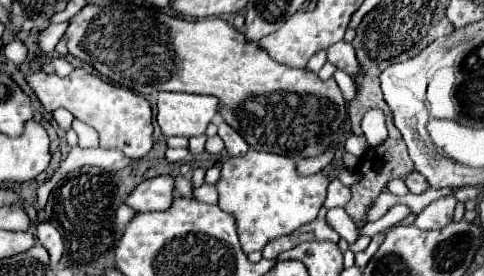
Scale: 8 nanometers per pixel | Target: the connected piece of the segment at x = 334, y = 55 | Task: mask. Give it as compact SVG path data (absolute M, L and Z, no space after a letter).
M339 41L339 43L331 45L327 49L327 61L333 63L337 69L349 73L349 75L355 75L359 71L359 63L355 59L353 45L347 41Z

